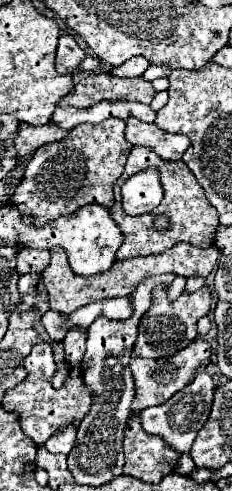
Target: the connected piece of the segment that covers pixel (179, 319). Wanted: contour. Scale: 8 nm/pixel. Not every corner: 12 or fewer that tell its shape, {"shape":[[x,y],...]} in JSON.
{"shape":[[211,289],[153,291],[133,357],[169,357],[197,337]]}

